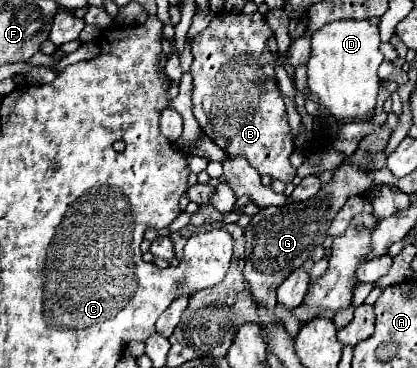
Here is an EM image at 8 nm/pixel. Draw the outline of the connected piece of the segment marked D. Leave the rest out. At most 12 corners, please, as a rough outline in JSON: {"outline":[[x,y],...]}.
{"outline":[[378,26],[312,34],[308,86],[340,122],[376,108]]}

